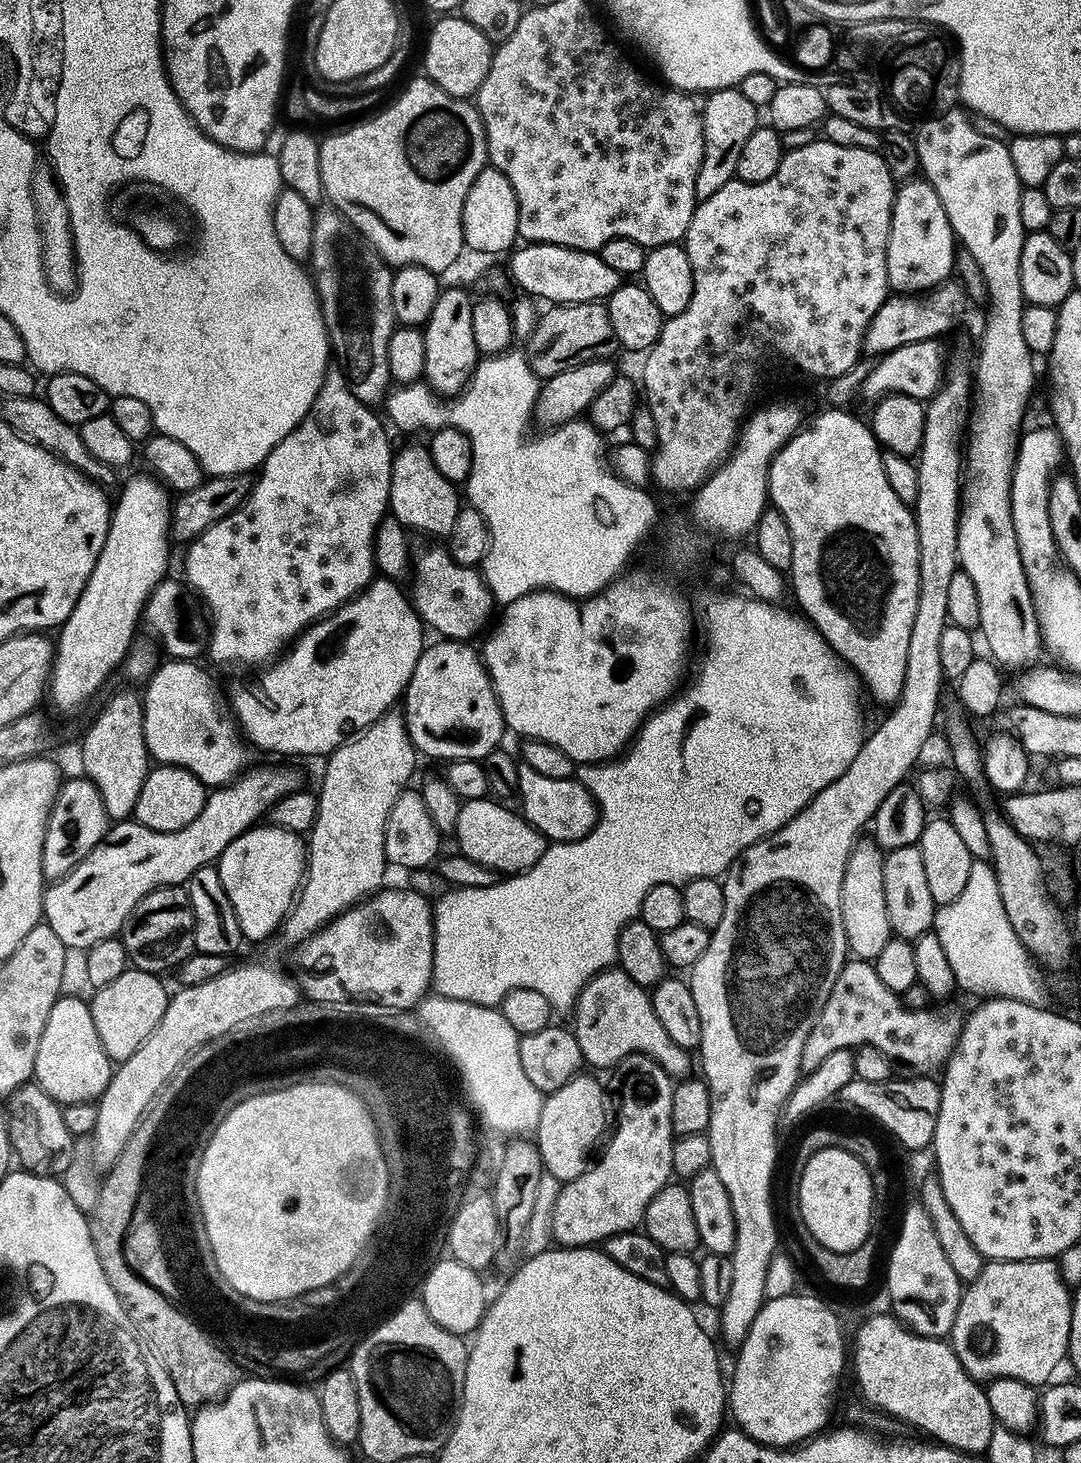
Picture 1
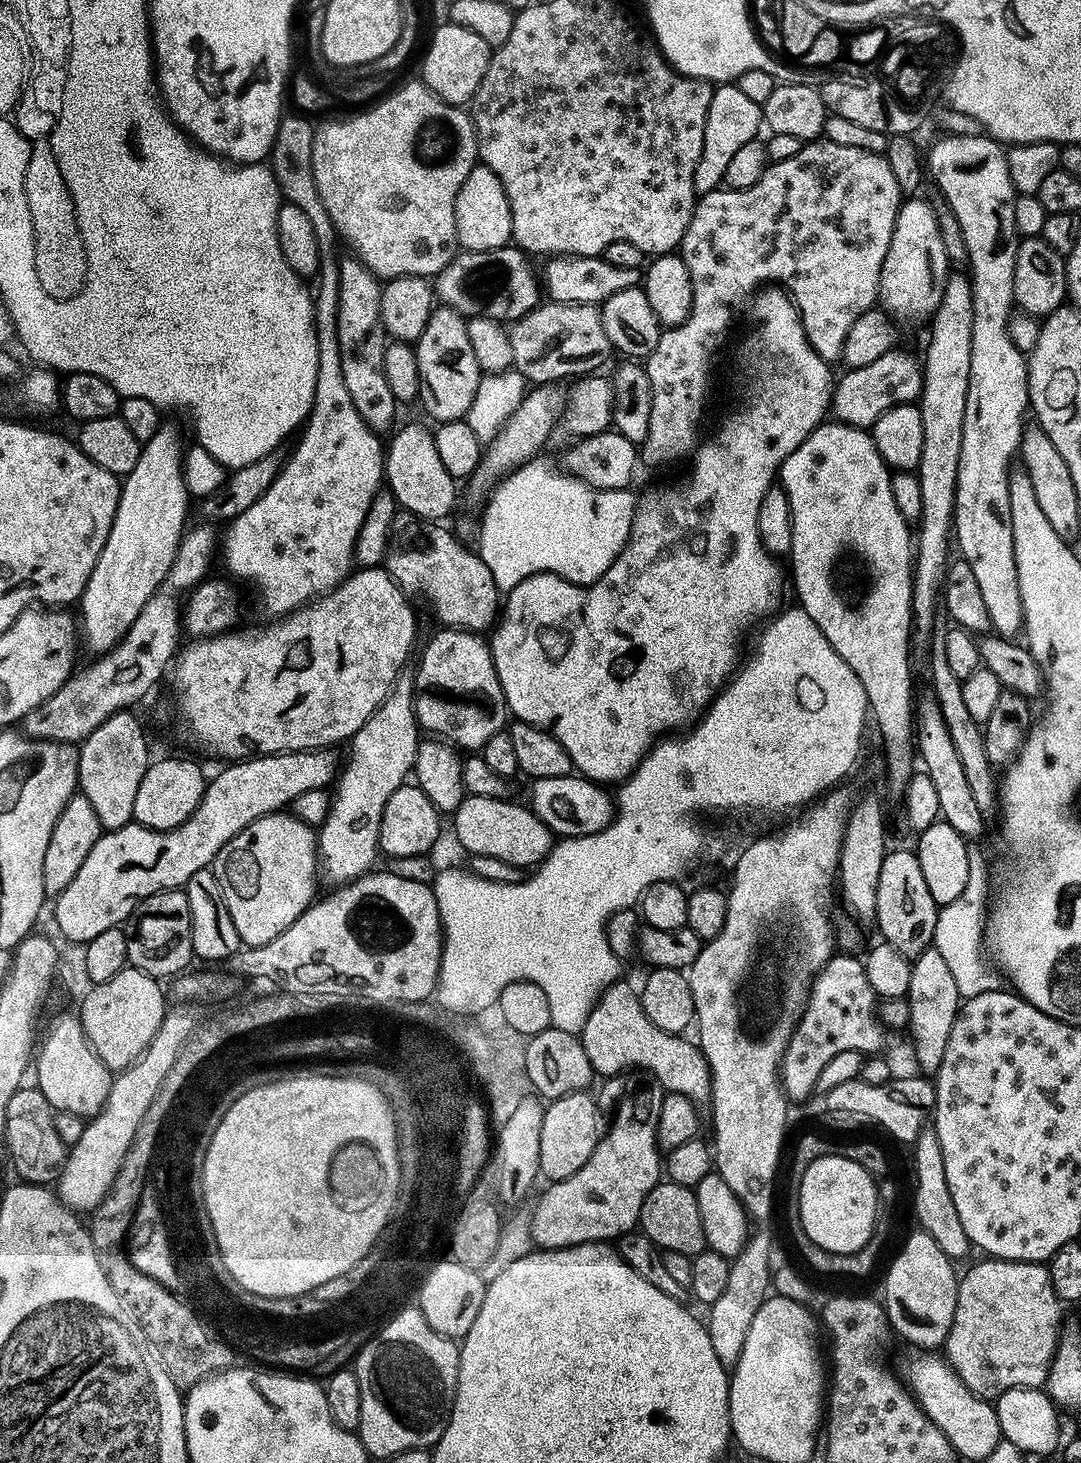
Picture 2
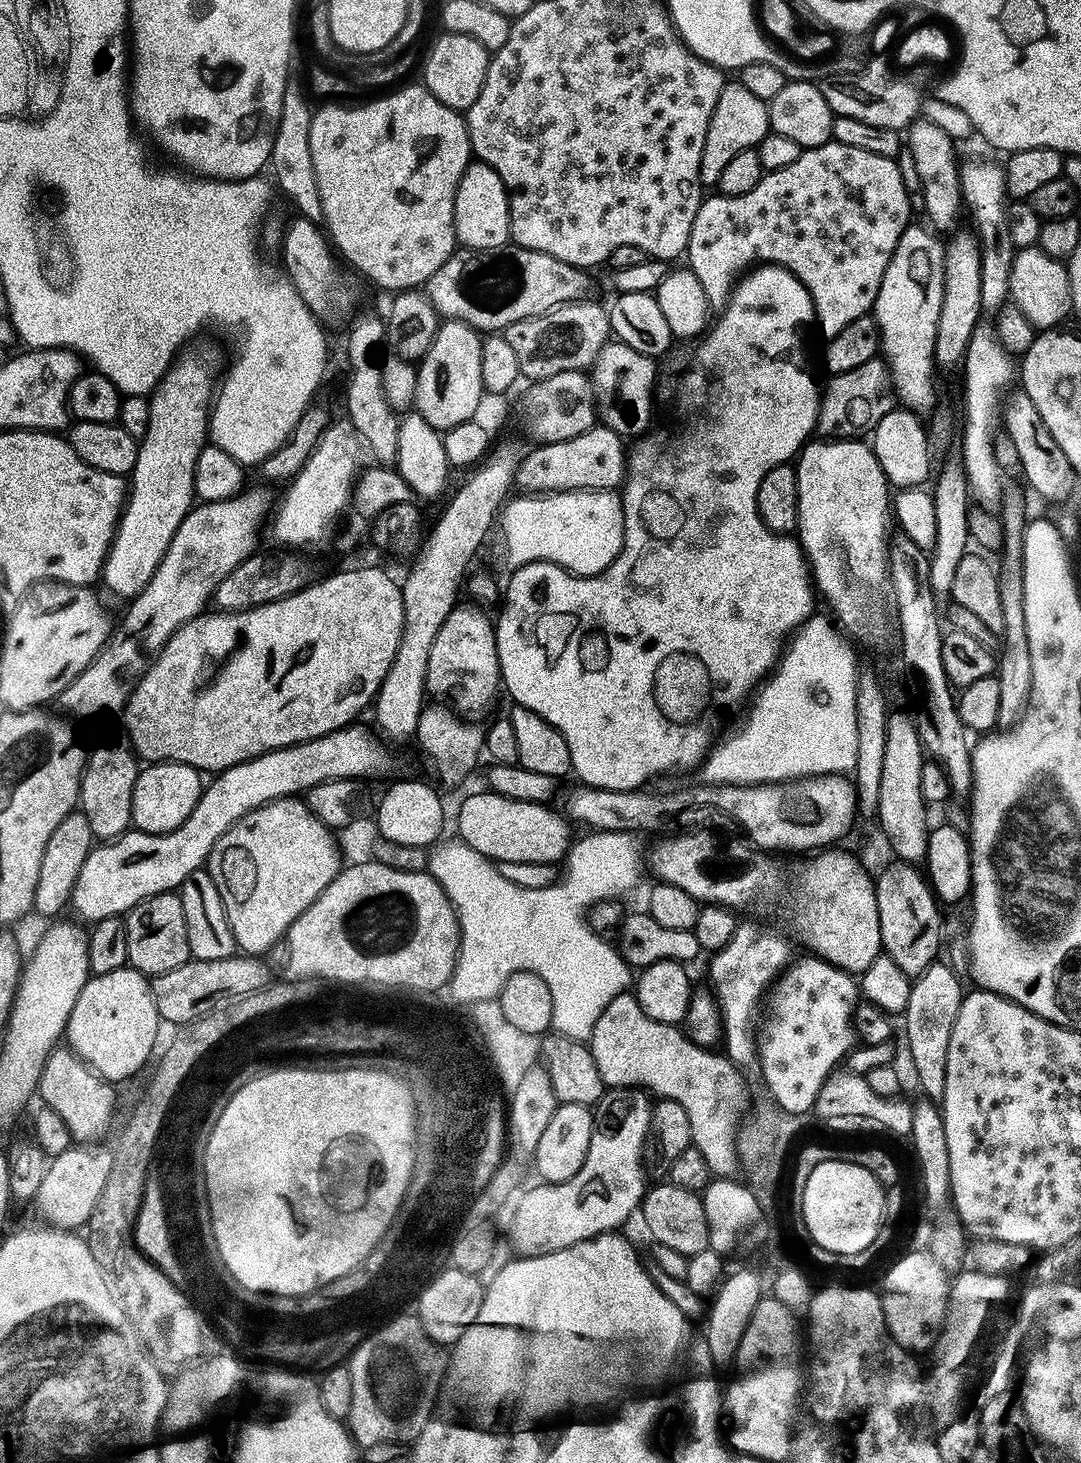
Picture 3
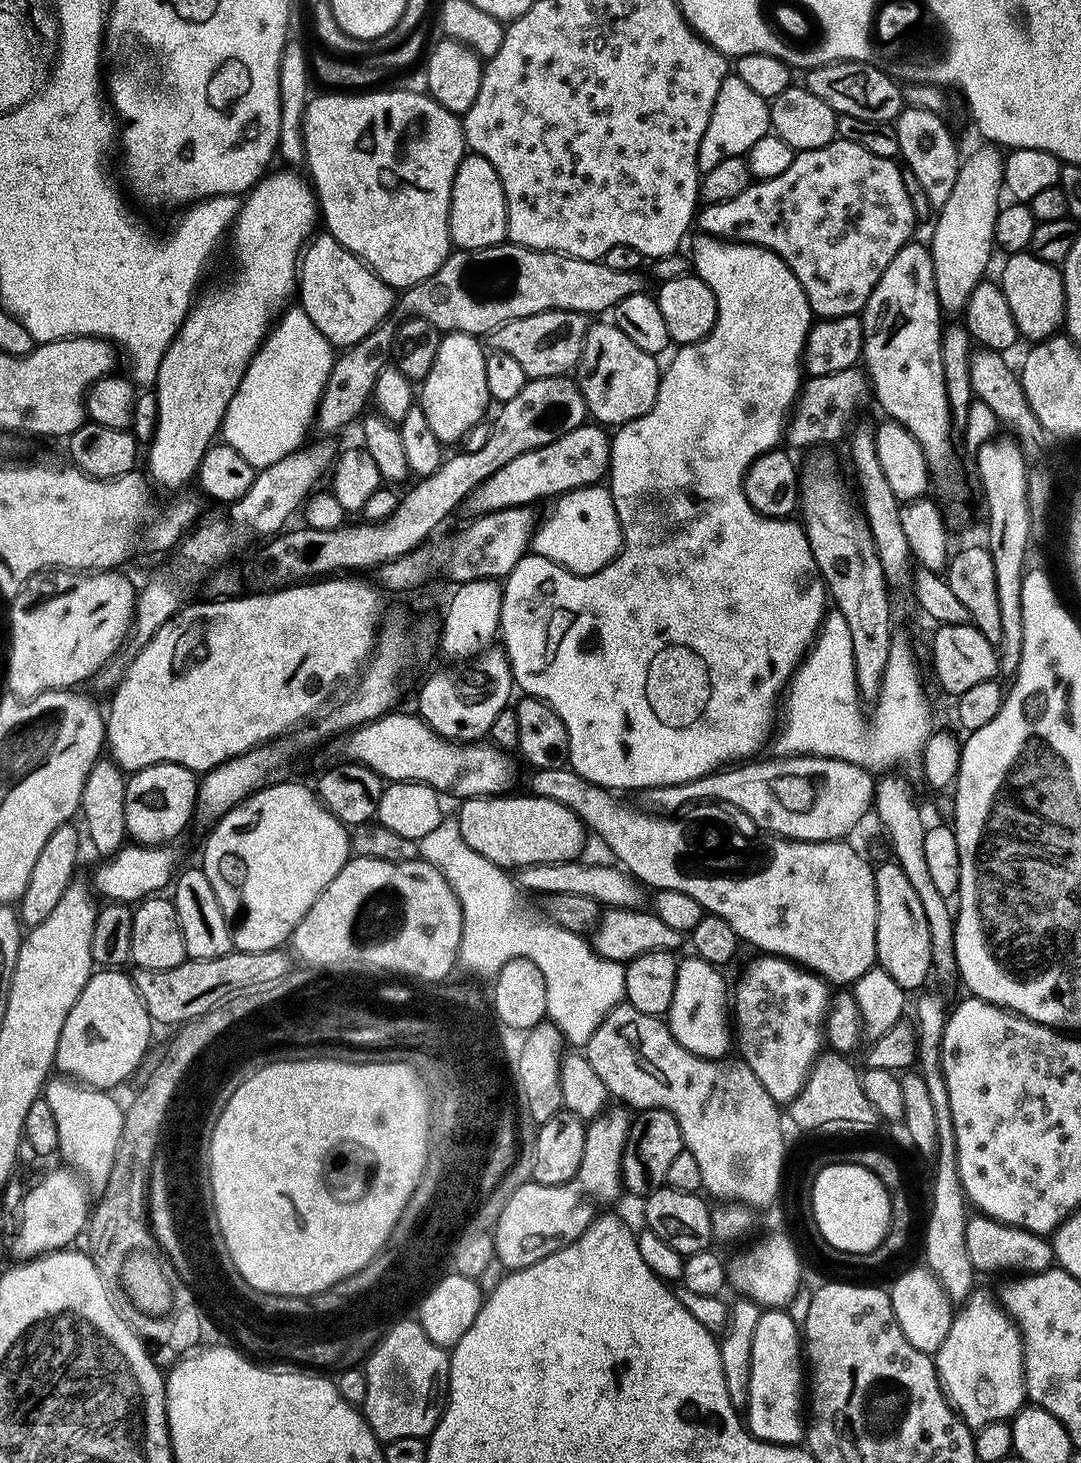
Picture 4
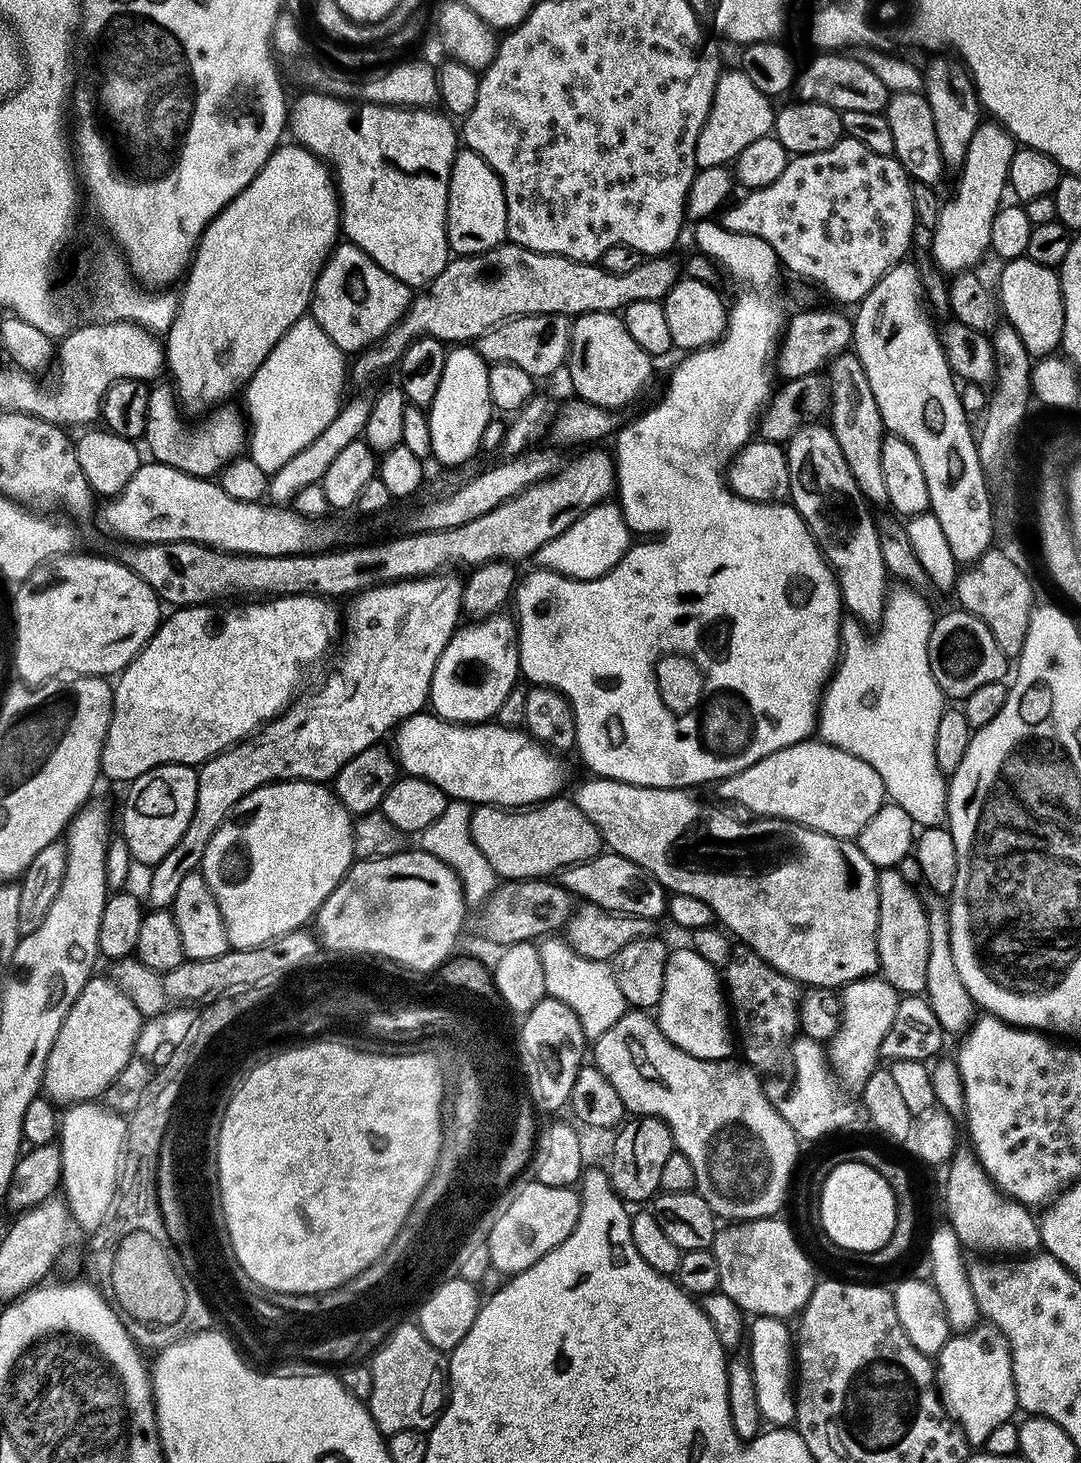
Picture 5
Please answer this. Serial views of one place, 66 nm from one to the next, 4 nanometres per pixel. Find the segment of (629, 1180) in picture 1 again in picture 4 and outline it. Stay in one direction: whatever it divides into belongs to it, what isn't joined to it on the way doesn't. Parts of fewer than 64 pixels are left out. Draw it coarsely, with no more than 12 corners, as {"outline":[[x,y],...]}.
{"outline":[[633,1113],[587,1121],[582,1166],[514,1190],[495,1259],[528,1268],[570,1246],[622,1193]]}

